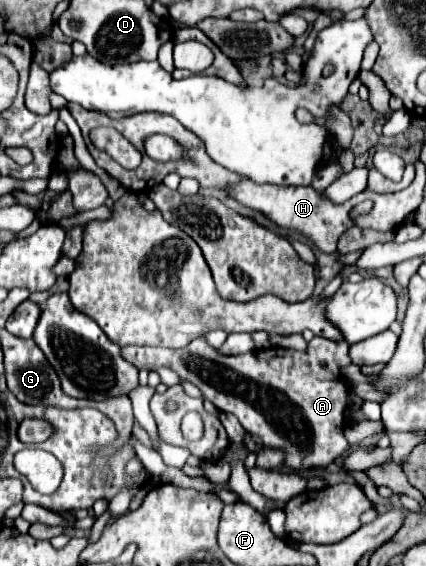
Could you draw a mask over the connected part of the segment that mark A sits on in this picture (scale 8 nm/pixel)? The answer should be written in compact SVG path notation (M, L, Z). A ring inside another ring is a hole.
M205 336L195 338L185 348L159 348L159 346L121 346L121 356L131 362L133 366L155 370L155 368L171 368L177 376L189 380L195 384L221 412L231 412L239 418L243 428L249 434L257 434L265 446L279 448L287 454L285 466L289 470L305 470L305 468L317 468L317 466L329 466L335 458L343 456L349 450L349 444L343 436L343 414L345 414L345 402L347 402L347 386L341 380L339 368L351 364L347 358L349 344L347 342L335 342L321 336L315 336L309 342L309 348L305 352L289 350L271 346L267 350L253 350L247 354L237 356L225 356L217 348L209 346Z

